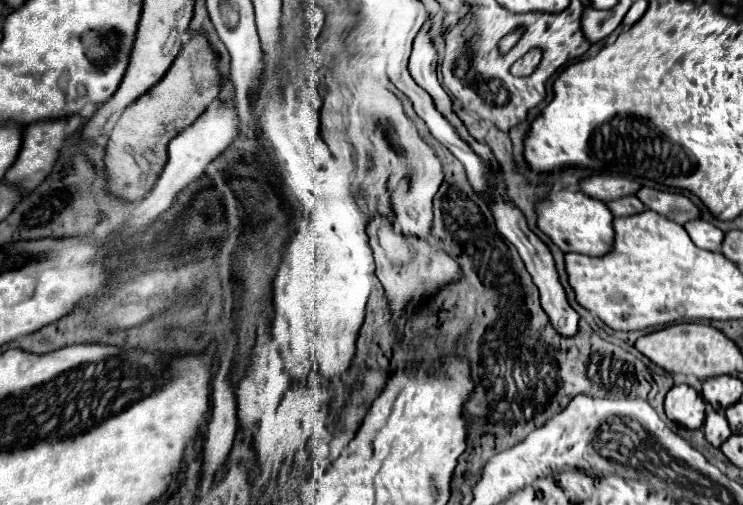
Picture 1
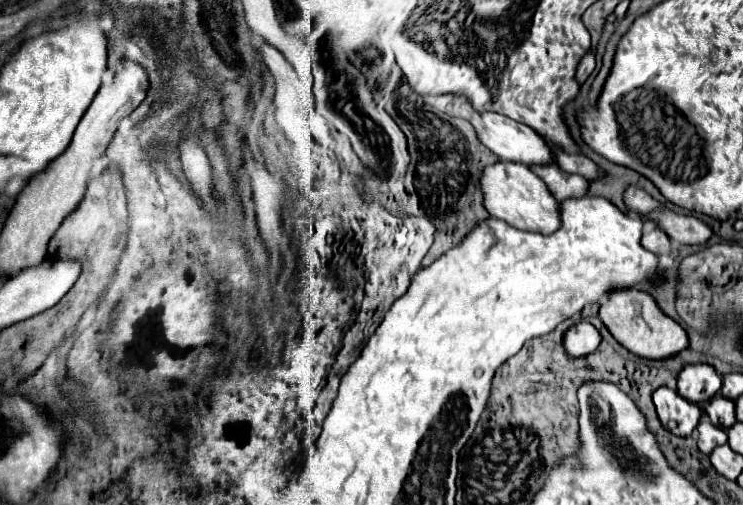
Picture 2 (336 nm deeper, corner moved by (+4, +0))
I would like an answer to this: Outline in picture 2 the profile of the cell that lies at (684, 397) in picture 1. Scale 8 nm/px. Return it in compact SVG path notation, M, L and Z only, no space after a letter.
M660 387L654 391L654 405L664 425L668 421L676 421L676 429L672 433L680 437L688 437L702 417L702 409L696 403L686 401L682 395L668 387Z

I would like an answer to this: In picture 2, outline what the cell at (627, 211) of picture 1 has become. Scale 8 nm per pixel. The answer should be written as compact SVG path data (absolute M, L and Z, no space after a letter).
M558 165L554 167L532 167L532 171L548 185L548 189L552 191L552 195L560 201L564 199L582 199L588 195L590 183L586 179L582 179L580 175L570 175L566 171L562 171Z

